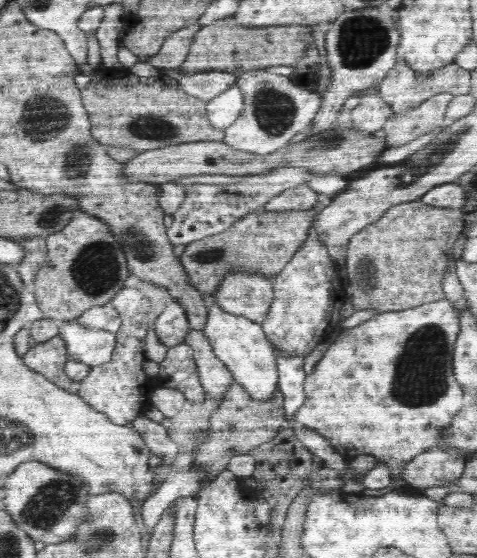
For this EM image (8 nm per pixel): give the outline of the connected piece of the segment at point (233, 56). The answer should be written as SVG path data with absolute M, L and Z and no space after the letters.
M233 16L218 18L196 33L180 70L184 74L220 70L240 76L252 70L266 70L266 67L292 66L308 53L307 41L310 39L313 39L312 26L292 24L250 28L238 24Z

